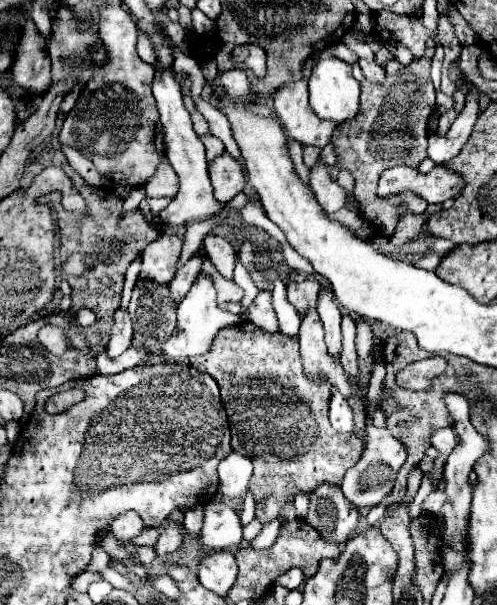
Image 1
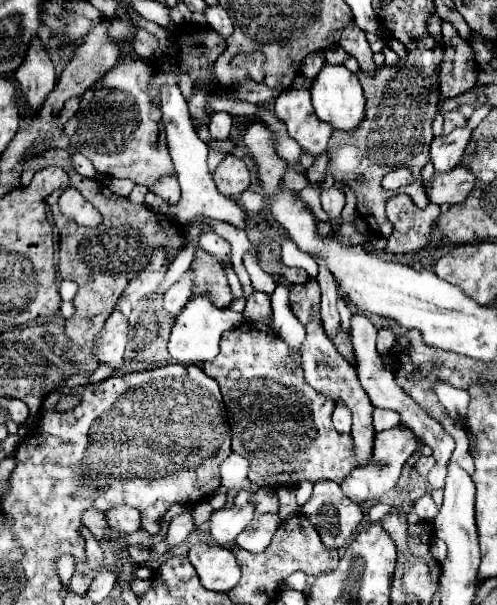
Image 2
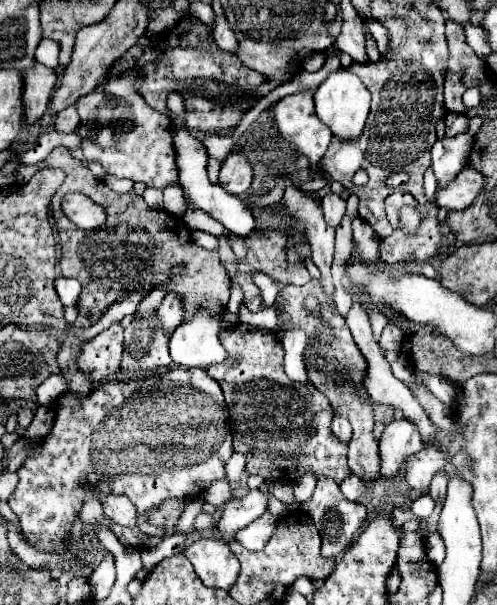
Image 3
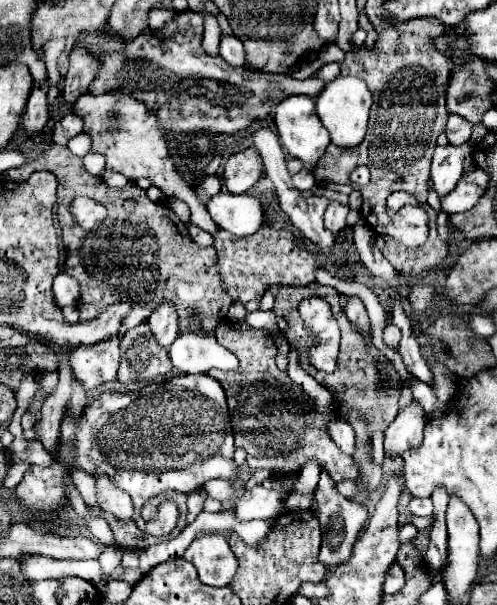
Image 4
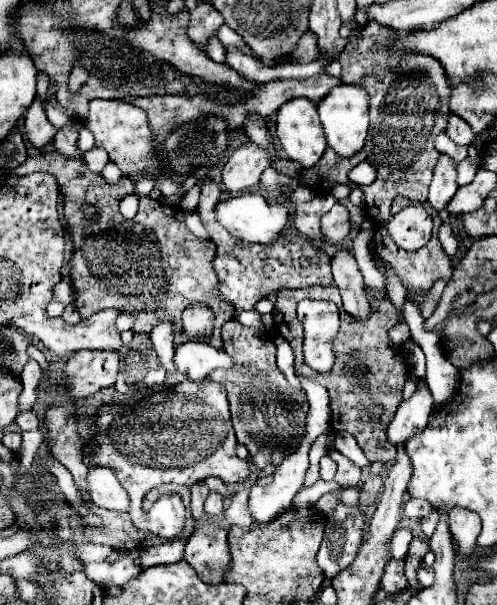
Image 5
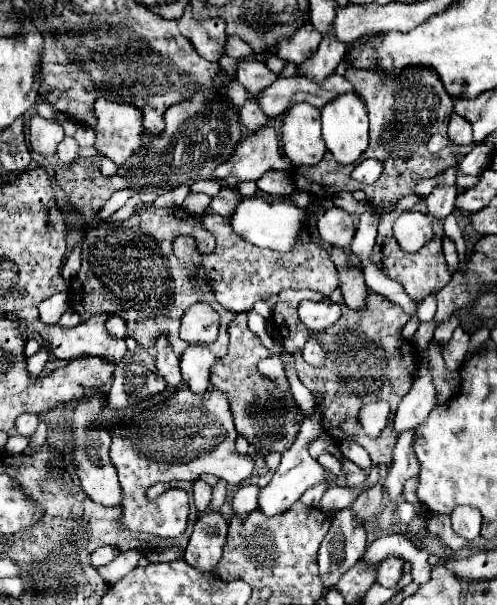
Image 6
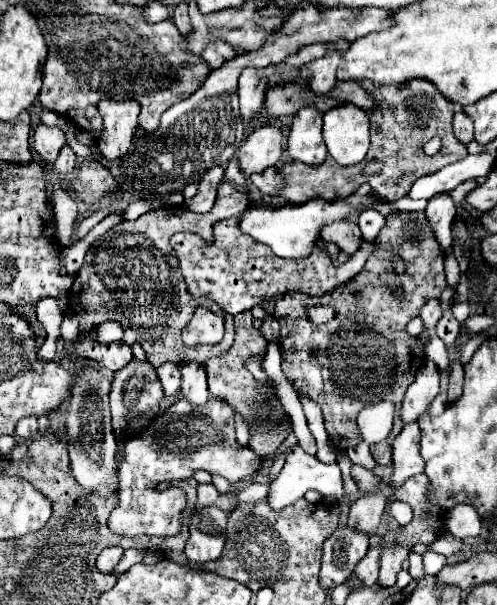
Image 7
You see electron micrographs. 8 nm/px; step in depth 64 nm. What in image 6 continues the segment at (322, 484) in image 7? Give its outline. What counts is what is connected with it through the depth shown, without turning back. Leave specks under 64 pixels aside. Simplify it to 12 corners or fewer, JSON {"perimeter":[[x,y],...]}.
{"perimeter":[[314,394],[296,442],[268,486],[260,488],[264,516],[286,512],[306,488],[324,482],[310,458],[310,432],[322,432],[322,396]]}

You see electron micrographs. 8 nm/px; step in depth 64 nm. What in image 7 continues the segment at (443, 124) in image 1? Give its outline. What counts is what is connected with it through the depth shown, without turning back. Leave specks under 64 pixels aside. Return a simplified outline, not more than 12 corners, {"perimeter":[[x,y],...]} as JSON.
{"perimeter":[[458,110],[452,130],[462,144],[472,142],[472,120]]}

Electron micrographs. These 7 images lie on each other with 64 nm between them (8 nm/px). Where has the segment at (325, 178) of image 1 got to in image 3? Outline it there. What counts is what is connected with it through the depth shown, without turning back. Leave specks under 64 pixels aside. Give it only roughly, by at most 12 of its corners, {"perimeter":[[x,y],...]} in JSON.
{"perimeter":[[338,194],[322,196],[322,210],[328,224],[340,224],[346,202]]}

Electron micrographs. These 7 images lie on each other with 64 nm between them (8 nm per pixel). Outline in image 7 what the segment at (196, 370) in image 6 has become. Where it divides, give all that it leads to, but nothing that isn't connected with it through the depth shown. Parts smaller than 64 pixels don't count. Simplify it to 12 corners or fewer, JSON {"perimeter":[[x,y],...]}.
{"perimeter":[[182,366],[182,394],[196,406],[208,402],[206,370]]}

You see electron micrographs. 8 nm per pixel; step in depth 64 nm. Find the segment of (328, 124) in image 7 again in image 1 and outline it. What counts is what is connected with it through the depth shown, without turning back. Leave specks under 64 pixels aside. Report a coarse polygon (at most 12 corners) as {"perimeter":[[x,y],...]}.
{"perimeter":[[316,54],[310,106],[342,124],[358,112],[360,84],[352,66]]}

